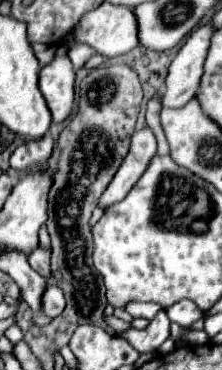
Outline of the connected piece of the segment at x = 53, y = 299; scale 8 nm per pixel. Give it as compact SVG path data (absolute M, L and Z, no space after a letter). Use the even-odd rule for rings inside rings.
M50 284L42 296L42 312L50 318L56 318L62 314L66 306L66 300L64 300L64 294L62 294L62 288Z

